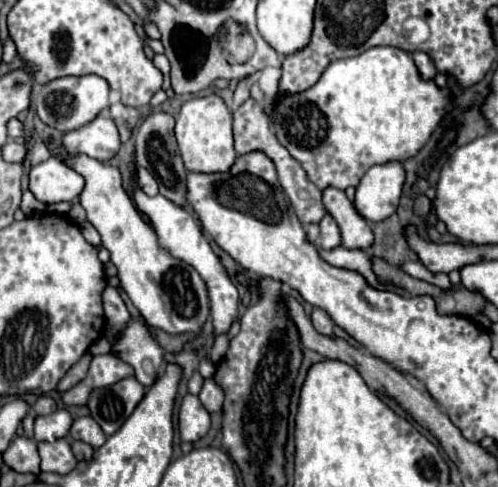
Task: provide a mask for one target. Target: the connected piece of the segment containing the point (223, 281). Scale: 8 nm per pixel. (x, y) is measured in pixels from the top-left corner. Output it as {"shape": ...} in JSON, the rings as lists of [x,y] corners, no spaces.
{"shape":[[[141,189],[135,191],[133,195],[135,205],[141,213],[145,213],[151,219],[151,225],[159,237],[161,247],[165,247],[173,257],[193,265],[197,269],[197,273],[205,279],[207,289],[209,289],[209,299],[211,299],[211,315],[213,315],[213,329],[215,335],[227,333],[233,319],[237,319],[237,305],[239,305],[239,293],[235,283],[229,279],[229,275],[225,273],[223,265],[219,263],[219,259],[215,257],[215,253],[211,251],[207,239],[203,237],[203,231],[197,227],[193,213],[189,209],[177,207],[175,203],[171,203],[169,199],[165,199],[163,195],[155,195],[155,197],[147,197]]]}

